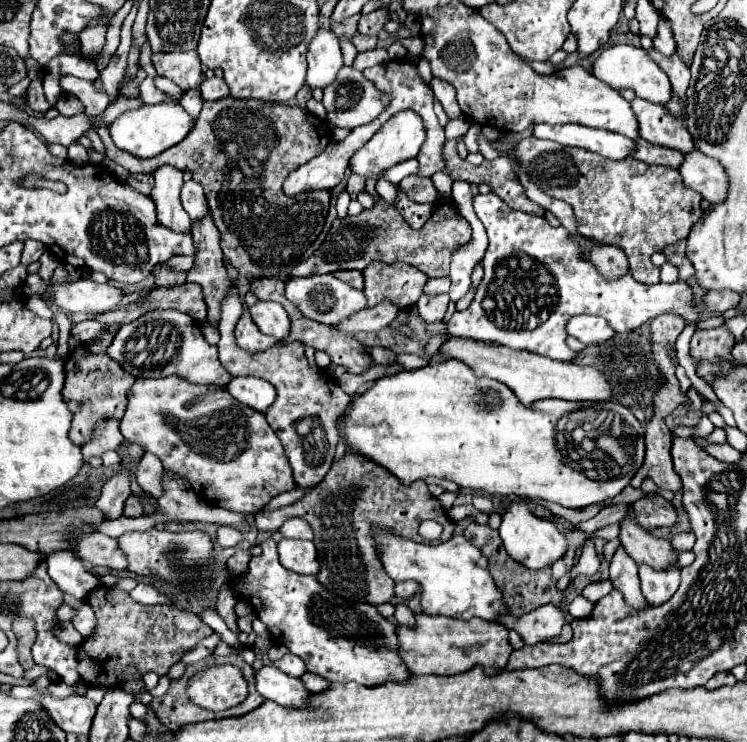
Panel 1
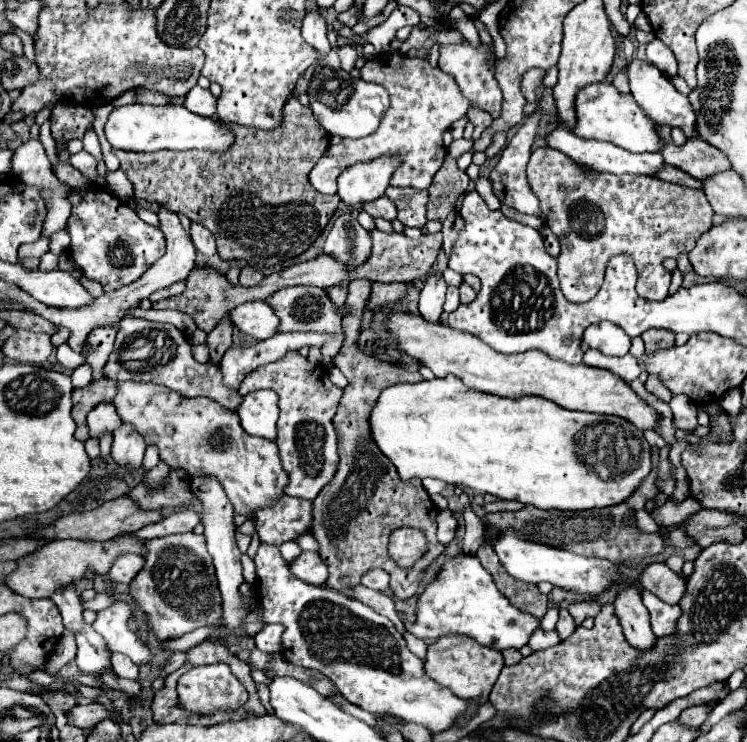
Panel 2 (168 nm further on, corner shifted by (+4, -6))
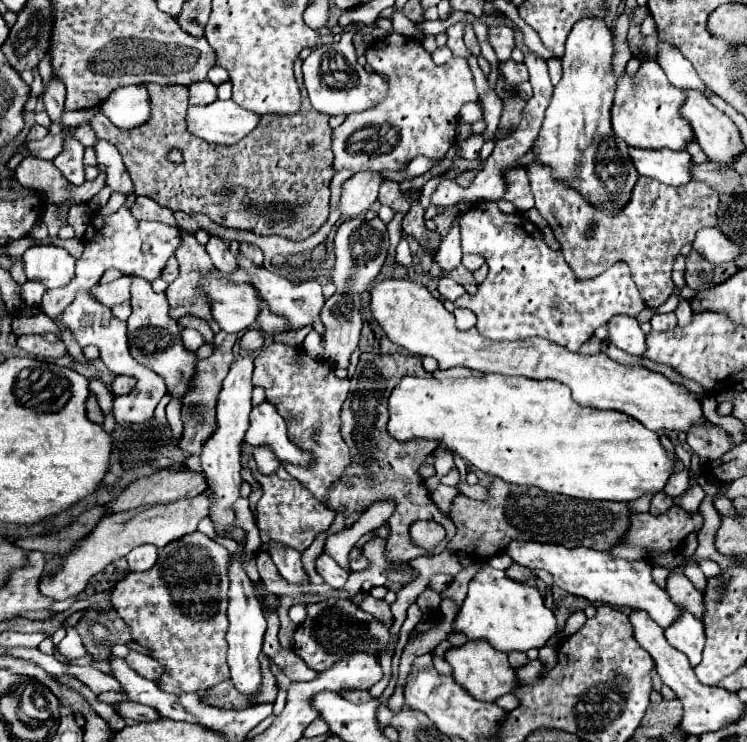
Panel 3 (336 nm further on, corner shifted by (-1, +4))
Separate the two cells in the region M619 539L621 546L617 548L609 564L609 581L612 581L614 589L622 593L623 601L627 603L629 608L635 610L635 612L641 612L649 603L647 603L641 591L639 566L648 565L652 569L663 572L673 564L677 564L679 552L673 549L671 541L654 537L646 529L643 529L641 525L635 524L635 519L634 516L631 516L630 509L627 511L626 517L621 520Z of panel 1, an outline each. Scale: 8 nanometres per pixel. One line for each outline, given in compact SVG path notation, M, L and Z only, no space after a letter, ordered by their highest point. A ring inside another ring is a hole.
M631 510L627 511L625 518L621 520L619 539L621 547L640 565L648 565L652 569L663 572L673 564L677 564L679 552L676 552L671 541L654 537L641 525L635 524Z
M619 546L610 562L610 578L614 589L623 595L623 601L635 612L641 612L647 603L641 591L639 565L626 553L624 547Z

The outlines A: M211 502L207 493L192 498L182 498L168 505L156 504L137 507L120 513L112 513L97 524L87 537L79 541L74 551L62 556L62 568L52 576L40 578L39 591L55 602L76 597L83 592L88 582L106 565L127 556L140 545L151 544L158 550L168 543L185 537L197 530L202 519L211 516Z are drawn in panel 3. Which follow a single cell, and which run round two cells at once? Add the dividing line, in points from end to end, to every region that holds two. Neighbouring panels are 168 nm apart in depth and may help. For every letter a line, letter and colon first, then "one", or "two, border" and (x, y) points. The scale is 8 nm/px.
A: one

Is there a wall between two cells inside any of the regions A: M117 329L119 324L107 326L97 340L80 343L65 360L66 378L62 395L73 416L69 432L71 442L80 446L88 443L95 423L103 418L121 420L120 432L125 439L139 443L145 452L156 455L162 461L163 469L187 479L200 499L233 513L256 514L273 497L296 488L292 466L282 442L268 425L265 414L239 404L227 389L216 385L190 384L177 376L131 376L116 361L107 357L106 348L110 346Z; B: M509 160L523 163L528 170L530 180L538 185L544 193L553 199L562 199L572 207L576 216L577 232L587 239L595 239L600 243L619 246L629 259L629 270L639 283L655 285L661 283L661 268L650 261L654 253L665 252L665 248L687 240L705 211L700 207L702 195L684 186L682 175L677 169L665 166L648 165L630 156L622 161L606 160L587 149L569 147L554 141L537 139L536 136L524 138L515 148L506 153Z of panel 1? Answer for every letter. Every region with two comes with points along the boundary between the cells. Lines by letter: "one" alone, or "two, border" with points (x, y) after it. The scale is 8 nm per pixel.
A: two, border (135, 378), (127, 391), (127, 401), (121, 420)
B: one

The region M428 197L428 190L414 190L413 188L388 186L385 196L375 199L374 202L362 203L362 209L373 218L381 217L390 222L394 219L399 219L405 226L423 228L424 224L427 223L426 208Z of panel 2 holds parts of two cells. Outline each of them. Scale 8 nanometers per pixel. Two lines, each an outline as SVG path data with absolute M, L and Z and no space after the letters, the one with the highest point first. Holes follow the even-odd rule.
M388 186L385 197L394 203L397 208L397 219L405 226L423 228L427 223L428 190Z
M385 196L375 199L374 202L362 203L362 209L373 218L381 217L390 222L397 219L397 208L394 203Z

